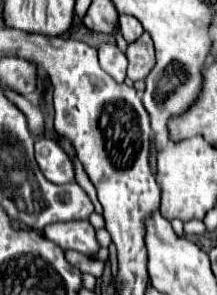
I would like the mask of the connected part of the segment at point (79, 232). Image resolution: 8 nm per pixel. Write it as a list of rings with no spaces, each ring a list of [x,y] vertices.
[[[66,221],[60,225],[48,225],[44,235],[62,249],[76,249],[80,253],[98,251],[94,239],[94,227],[88,221]]]

